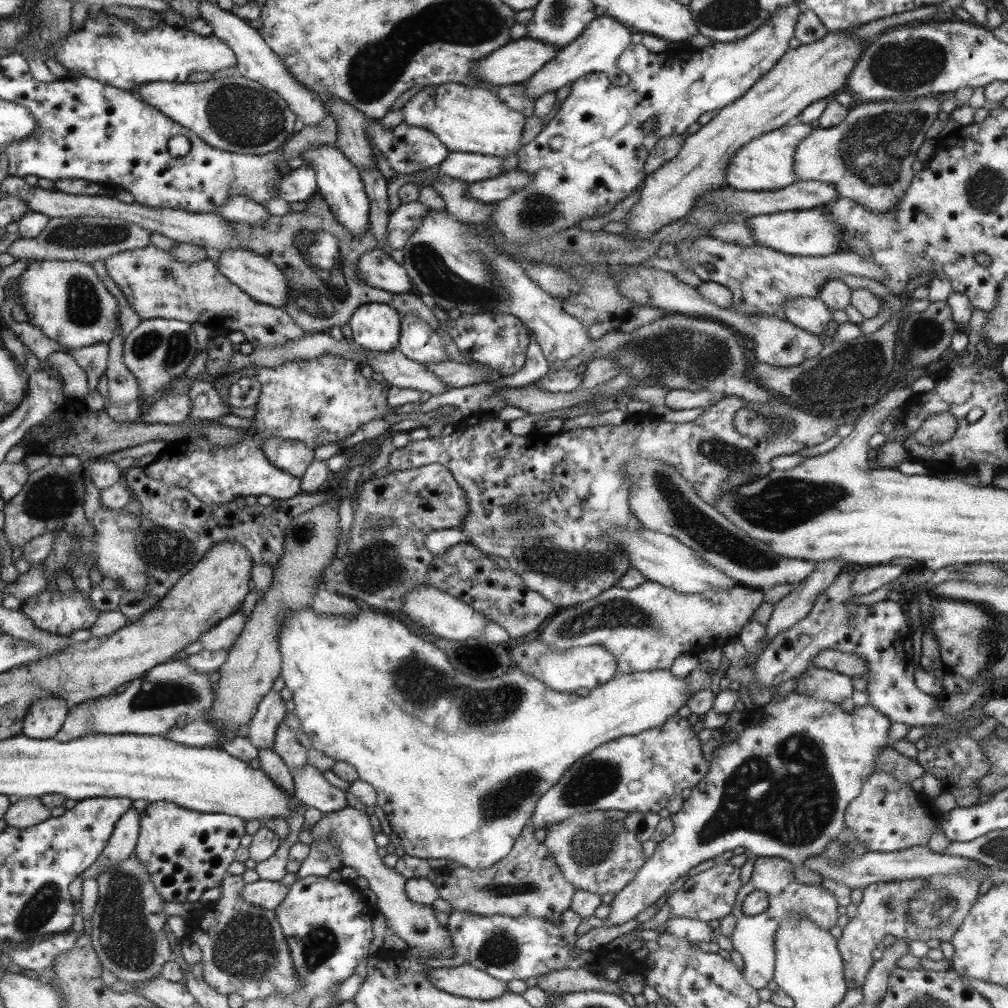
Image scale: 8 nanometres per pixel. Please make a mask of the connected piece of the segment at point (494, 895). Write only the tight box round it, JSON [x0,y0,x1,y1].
[395,820,577,920]

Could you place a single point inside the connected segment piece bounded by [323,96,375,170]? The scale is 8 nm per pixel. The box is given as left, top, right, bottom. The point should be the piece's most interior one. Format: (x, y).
(352, 140)

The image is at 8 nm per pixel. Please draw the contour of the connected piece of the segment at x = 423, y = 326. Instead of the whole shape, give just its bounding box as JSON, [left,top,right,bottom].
[395,314,449,364]

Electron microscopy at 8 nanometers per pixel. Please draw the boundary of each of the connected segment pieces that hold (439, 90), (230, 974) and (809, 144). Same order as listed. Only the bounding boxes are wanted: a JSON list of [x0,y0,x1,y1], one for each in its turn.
[[401,84,525,158],[185,876,301,1002],[793,96,939,216]]

